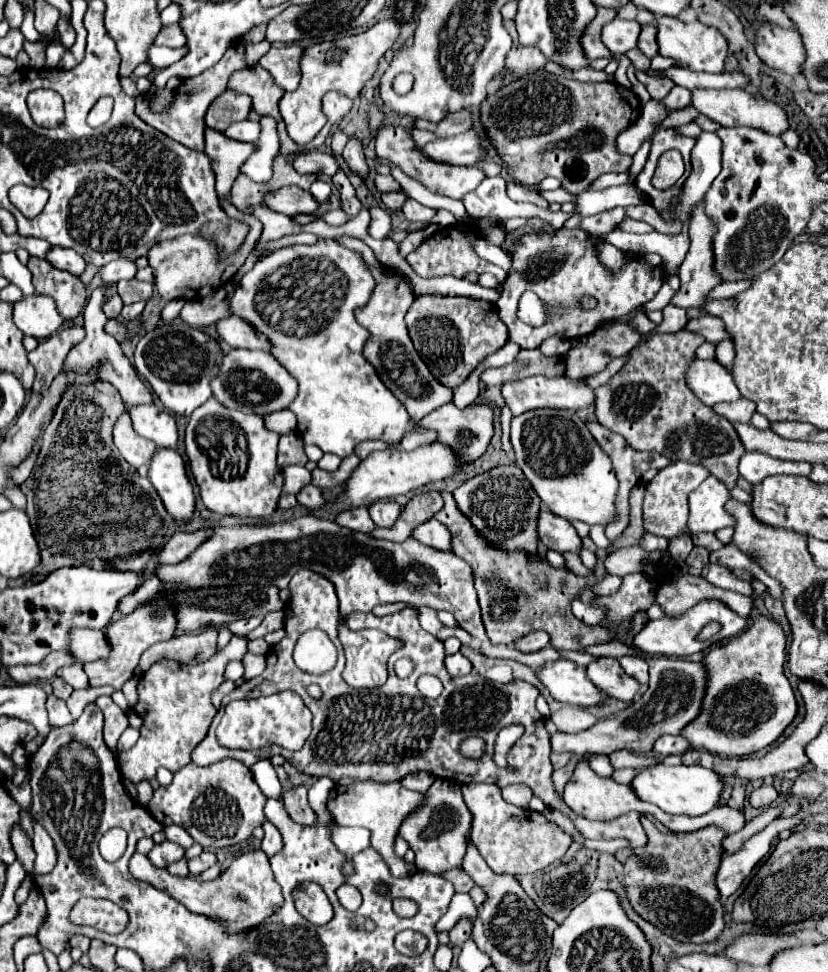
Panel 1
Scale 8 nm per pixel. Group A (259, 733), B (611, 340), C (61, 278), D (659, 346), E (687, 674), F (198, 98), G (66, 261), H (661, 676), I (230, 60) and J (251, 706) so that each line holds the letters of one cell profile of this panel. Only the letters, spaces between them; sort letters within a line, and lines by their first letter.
A J
B
C
D
E H
F I
G

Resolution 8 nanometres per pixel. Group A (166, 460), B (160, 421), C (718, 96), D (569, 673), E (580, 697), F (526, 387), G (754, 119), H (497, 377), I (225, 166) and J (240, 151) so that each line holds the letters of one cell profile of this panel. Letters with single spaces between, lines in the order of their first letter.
A
B
C G
D E
F
H
I J

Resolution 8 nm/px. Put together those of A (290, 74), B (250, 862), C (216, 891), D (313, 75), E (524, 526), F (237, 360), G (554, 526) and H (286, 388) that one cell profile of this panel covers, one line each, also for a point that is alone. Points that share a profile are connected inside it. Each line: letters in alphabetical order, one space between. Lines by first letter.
A
B C
D
E
F H
G

